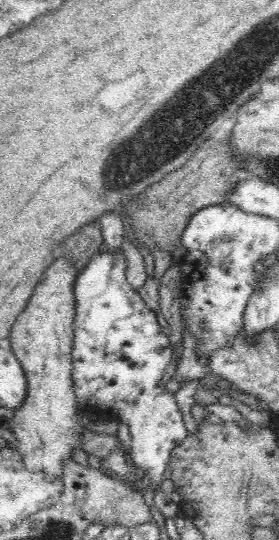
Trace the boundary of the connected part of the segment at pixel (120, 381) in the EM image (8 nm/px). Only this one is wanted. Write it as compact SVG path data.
M123 249L118 250L116 254L112 252L96 252L94 256L85 264L84 268L77 274L75 278L74 288L74 299L75 299L75 320L74 320L74 340L72 347L72 378L73 378L73 389L76 395L77 407L82 409L95 410L92 412L101 418L114 418L119 421L123 421L128 426L130 435L132 436L131 442L131 458L136 463L139 468L145 469L145 472L149 474L151 480L150 490L157 490L156 495L150 495L149 499L152 507L161 517L161 519L167 519L172 517L177 517L179 504L167 501L168 496L161 491L158 486L160 482L166 481L164 475L164 470L170 462L172 456L172 450L176 450L178 446L186 437L190 434L186 429L186 424L184 423L184 414L180 411L180 406L174 397L174 393L170 393L167 390L166 385L160 384L168 372L168 363L172 362L172 347L170 340L167 335L162 332L162 327L158 323L157 315L147 307L144 300L138 295L138 292L132 285L126 280L126 256Z

